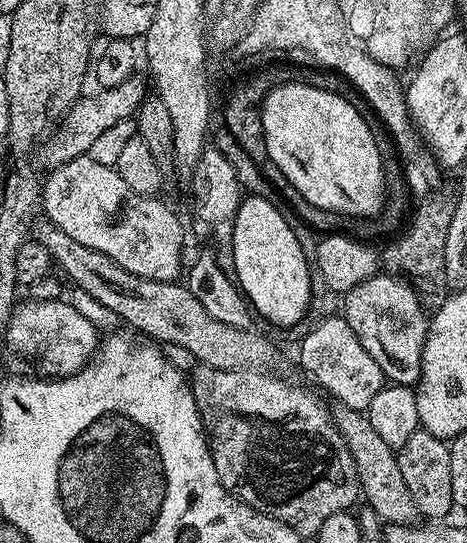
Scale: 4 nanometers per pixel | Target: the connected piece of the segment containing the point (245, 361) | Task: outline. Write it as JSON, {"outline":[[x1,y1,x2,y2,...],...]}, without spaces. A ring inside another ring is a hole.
{"outline":[[44,216,38,217,32,223,31,234,36,242,43,244,43,248,47,248,54,263,65,269,65,274,70,278,70,283,74,287,95,296,100,304,115,312,125,326,126,324,134,326,134,328,129,328,136,331,138,335,158,344,179,344,181,347,189,349,200,365,220,370,269,368,269,365,276,360,277,350,267,339,252,334,252,329,228,326,223,324,223,320,215,320,215,316,211,316,211,312,207,312,207,308,203,308,203,304,199,304,199,300,195,300,188,285,182,284,180,281,160,282,159,280,147,280,143,276,135,276,131,272,127,272,127,268,119,268,119,264,115,264,115,260,111,260,111,256,103,256,103,252,99,252,95,248,87,248,87,244,79,244,79,240,71,240,71,236,67,236,67,232,63,232,63,228,59,228,51,219]]}

